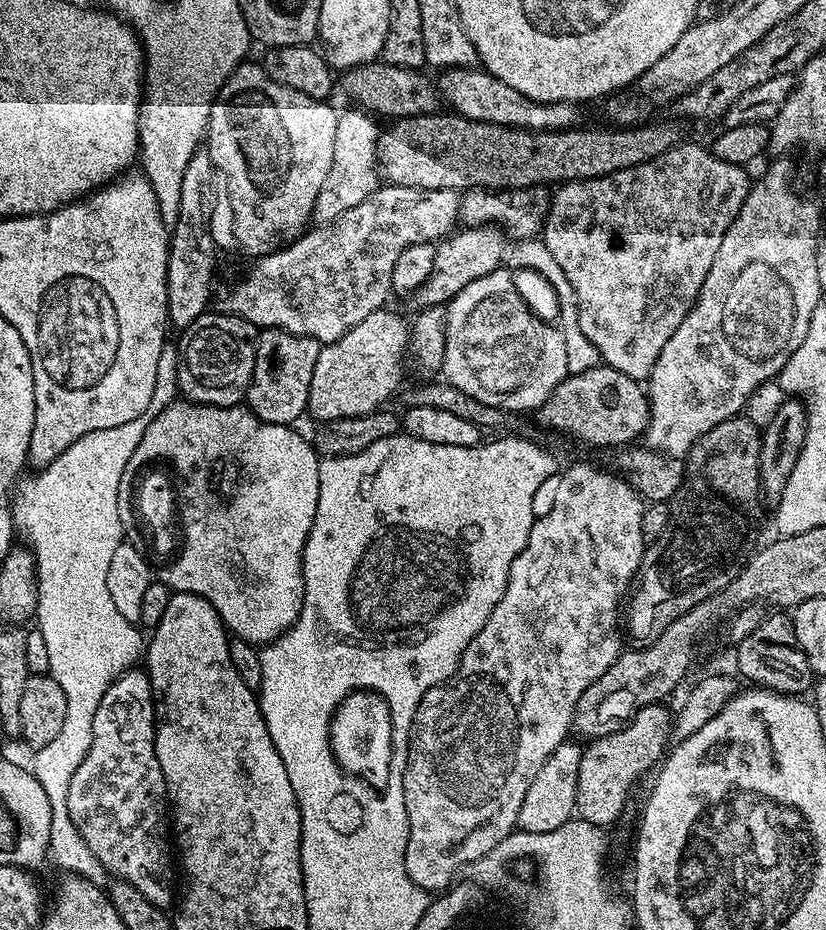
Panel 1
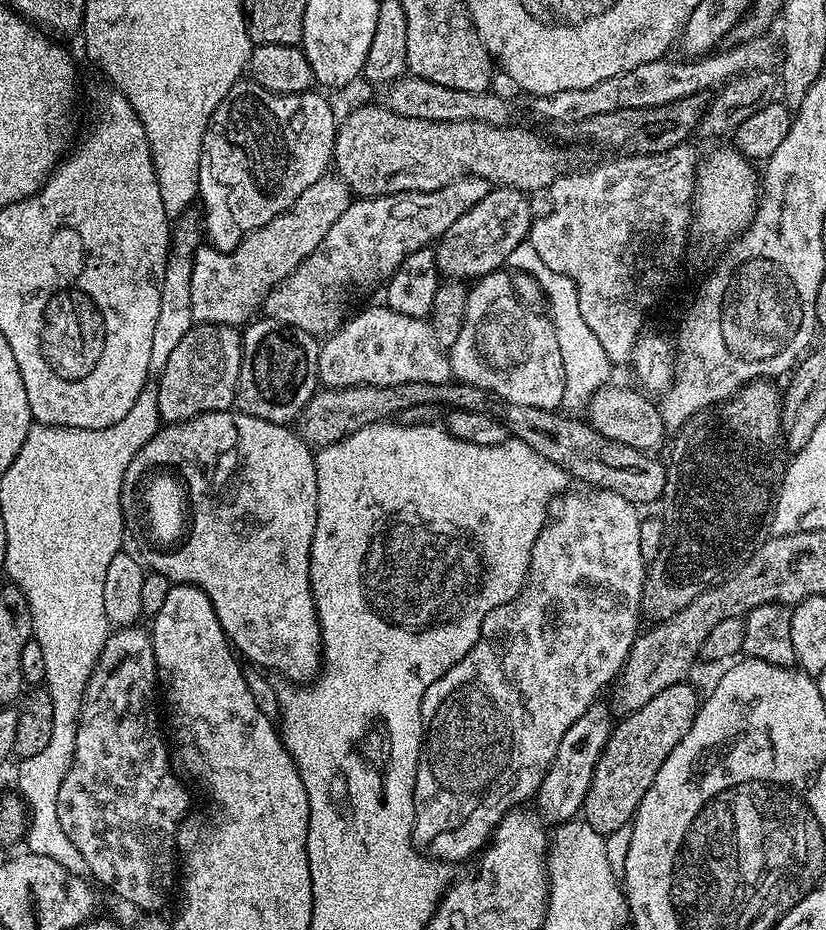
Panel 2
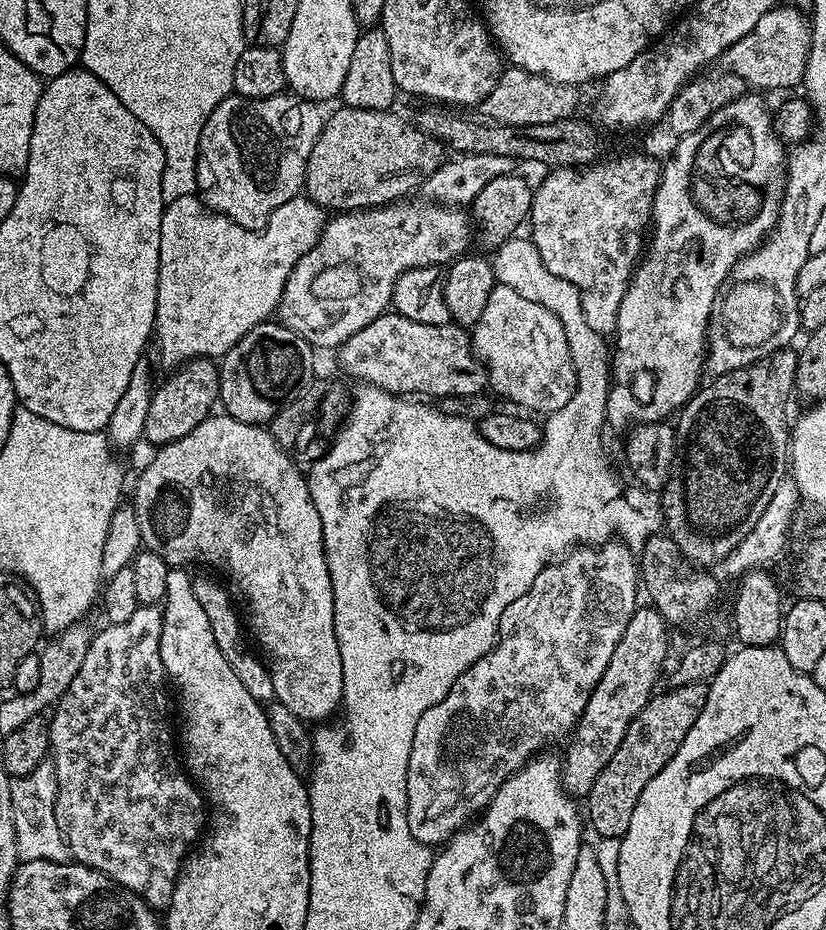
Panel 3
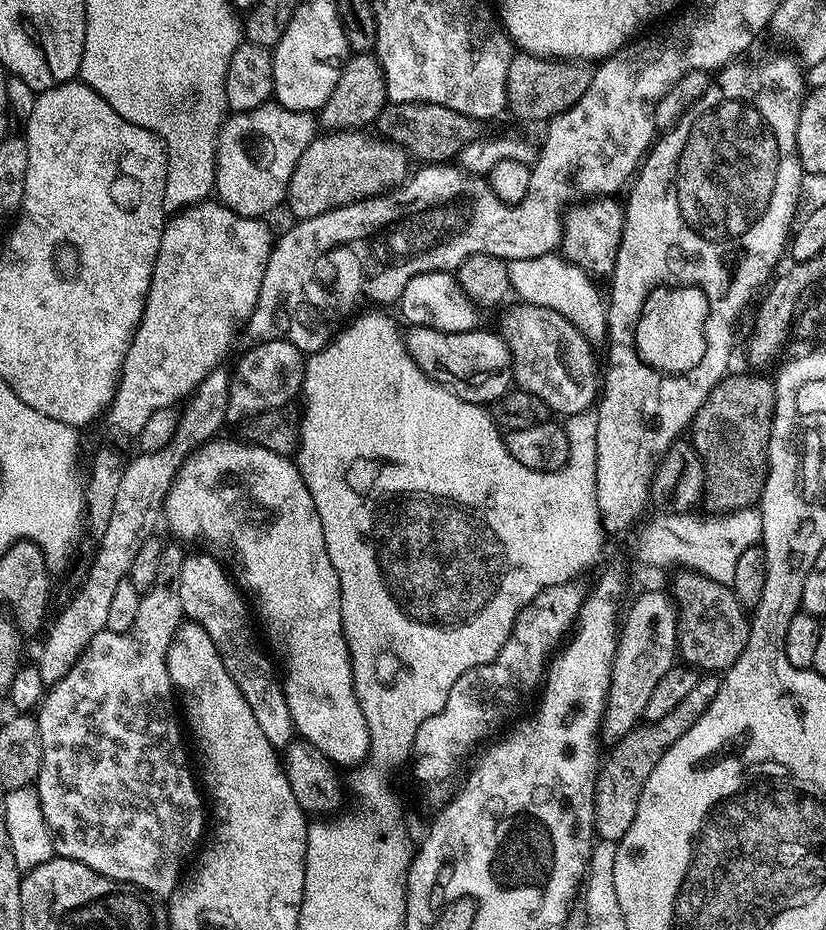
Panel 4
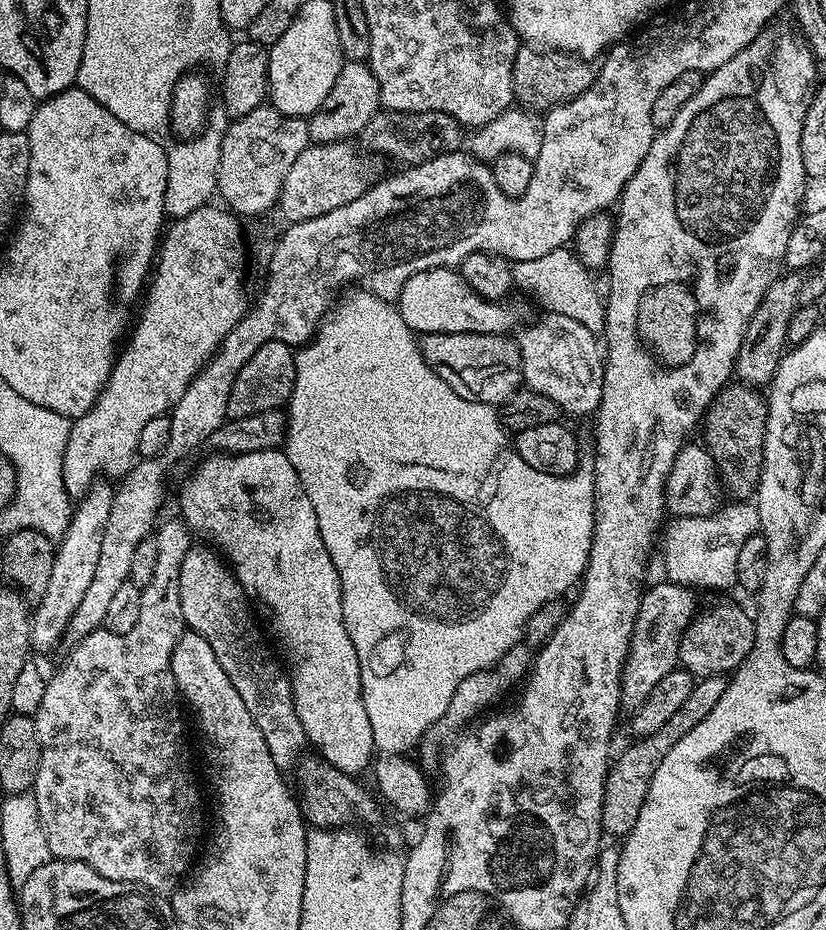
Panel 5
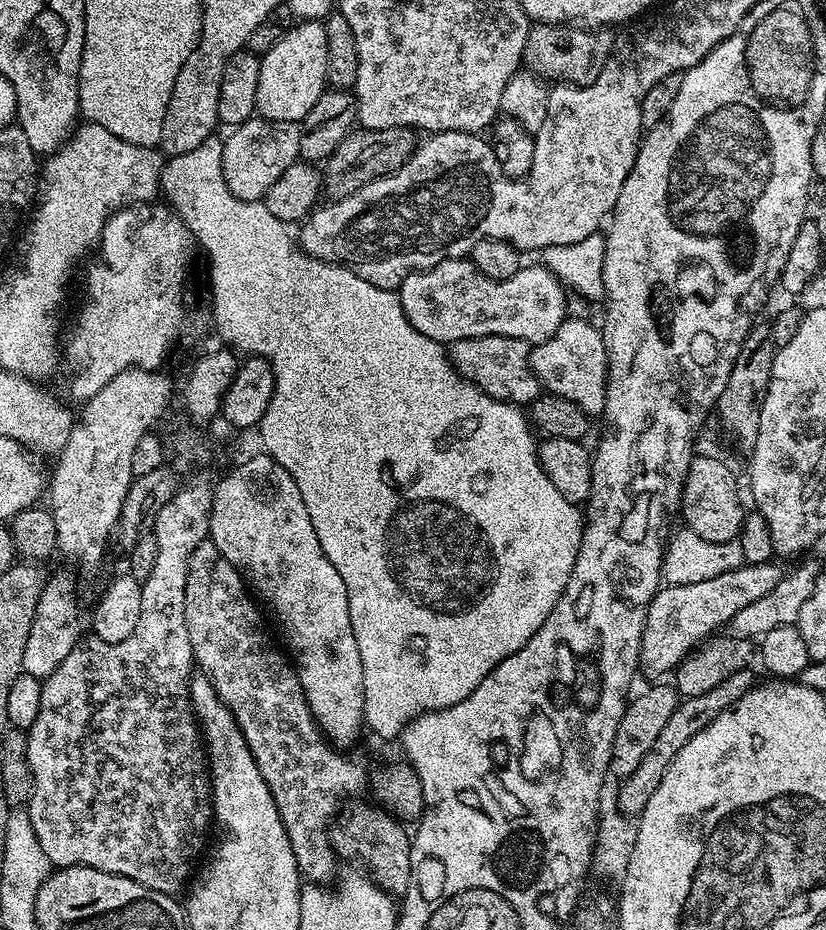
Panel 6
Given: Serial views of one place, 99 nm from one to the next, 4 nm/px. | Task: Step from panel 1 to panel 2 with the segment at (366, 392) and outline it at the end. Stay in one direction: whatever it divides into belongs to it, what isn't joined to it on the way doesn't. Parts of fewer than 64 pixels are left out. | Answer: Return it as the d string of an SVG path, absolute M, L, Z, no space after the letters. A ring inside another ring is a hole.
M387 306L364 308L357 316L351 316L320 345L318 374L323 387L398 386L402 382L446 384L453 379L449 353L438 342L427 319L410 318Z

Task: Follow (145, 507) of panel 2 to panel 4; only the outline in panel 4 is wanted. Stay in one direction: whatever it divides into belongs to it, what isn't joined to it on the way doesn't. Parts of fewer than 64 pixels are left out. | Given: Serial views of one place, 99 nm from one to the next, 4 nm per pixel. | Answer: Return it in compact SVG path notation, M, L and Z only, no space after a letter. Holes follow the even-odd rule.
M213 438L197 448L176 471L164 498L163 523L168 523L177 541L193 540L209 556L215 556L227 566L232 579L250 597L259 627L262 632L264 627L268 635L267 647L274 656L276 651L278 664L280 659L284 697L286 706L290 706L293 729L303 739L318 746L333 764L359 766L368 759L370 730L354 690L352 659L342 630L340 583L326 550L326 538L322 534L314 498L310 498L300 469L289 457L279 456L240 438L220 439Z

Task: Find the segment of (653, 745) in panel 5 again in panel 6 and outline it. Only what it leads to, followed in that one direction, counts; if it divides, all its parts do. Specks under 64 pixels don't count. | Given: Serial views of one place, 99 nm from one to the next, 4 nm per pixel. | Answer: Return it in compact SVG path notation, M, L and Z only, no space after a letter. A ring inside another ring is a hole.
M751 667L738 670L725 681L711 687L706 693L698 694L697 697L681 699L680 705L676 707L674 714L670 714L666 726L658 734L658 742L654 742L654 746L650 746L646 758L642 758L642 762L634 769L634 774L621 779L618 790L618 806L621 814L629 818L638 818L642 814L642 810L646 810L646 802L650 802L650 797L662 782L662 778L666 778L666 770L670 766L670 762L674 762L678 750L682 750L682 746L686 746L686 742L690 742L690 738L694 738L694 734L706 730L706 726L710 726L710 722L714 722L714 718L718 718L718 714L722 714L722 710L734 706L734 702L738 702L738 698L742 698L742 694L746 694L754 687L752 671Z

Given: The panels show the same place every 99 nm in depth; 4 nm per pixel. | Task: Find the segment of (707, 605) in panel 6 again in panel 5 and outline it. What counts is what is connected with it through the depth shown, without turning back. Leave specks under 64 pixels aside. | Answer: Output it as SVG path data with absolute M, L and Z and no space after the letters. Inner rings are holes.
M665 583L651 585L640 598L628 657L620 679L620 703L628 710L642 706L660 679L666 678L666 674L678 667L680 639L698 612L693 596L695 593L689 587Z

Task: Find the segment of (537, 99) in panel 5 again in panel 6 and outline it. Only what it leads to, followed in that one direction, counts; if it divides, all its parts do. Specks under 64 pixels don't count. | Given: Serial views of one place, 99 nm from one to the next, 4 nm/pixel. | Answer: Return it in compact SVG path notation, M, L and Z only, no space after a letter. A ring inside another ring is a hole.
M533 23L526 34L523 67L545 82L567 82L577 86L594 82L608 61L612 50L614 36L607 27L600 26L589 30L584 26L571 23L541 24ZM588 31L588 32L587 32Z

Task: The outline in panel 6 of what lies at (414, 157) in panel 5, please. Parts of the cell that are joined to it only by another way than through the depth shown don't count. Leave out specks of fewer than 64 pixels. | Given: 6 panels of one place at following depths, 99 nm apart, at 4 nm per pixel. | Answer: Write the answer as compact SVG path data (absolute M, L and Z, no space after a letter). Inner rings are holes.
M357 127L338 142L322 168L322 192L329 201L345 200L353 196L362 186L378 178L396 172L412 157L418 147L417 133L411 128L373 128Z

